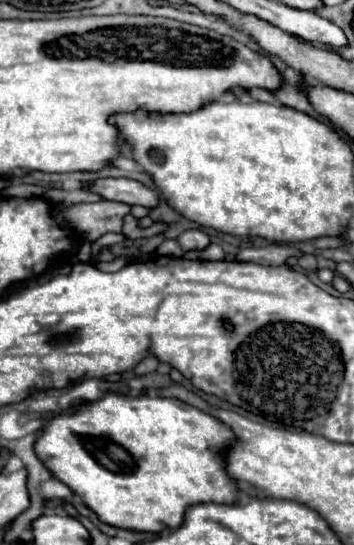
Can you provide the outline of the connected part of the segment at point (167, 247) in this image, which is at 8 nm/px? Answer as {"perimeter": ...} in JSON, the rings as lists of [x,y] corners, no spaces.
{"perimeter":[[[165,240],[165,242],[157,248],[157,252],[159,252],[161,256],[183,256],[183,250],[179,248],[179,244],[177,244],[175,240]]]}

